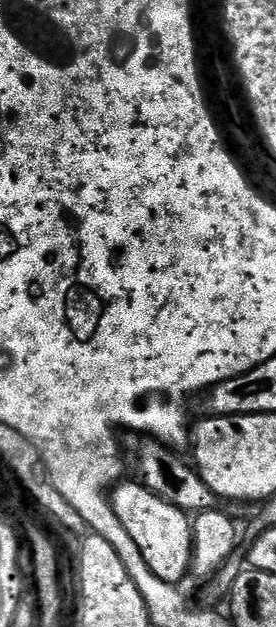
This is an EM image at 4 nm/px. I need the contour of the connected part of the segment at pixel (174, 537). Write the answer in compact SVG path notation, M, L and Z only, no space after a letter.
M119 483L110 497L116 518L120 518L124 530L128 530L131 545L138 548L140 554L144 554L144 562L148 562L152 574L156 574L156 578L163 582L181 585L182 579L191 575L194 561L194 529L191 517L176 506L164 502L164 498L152 494L145 484L126 483Z

